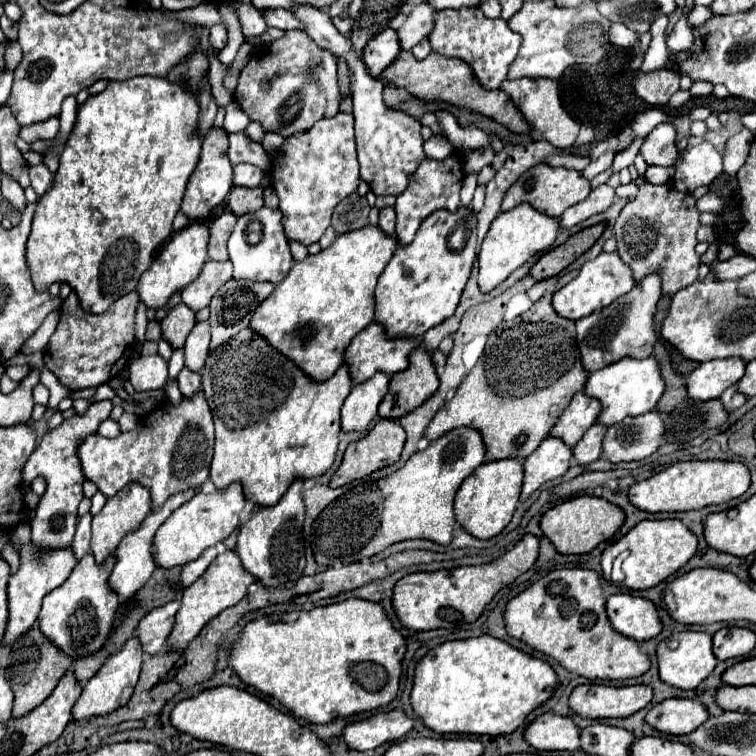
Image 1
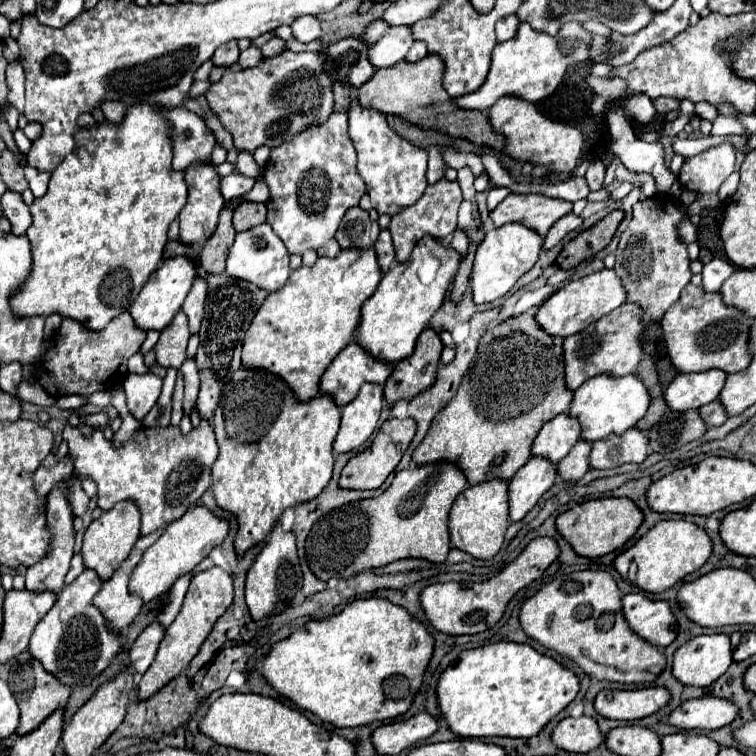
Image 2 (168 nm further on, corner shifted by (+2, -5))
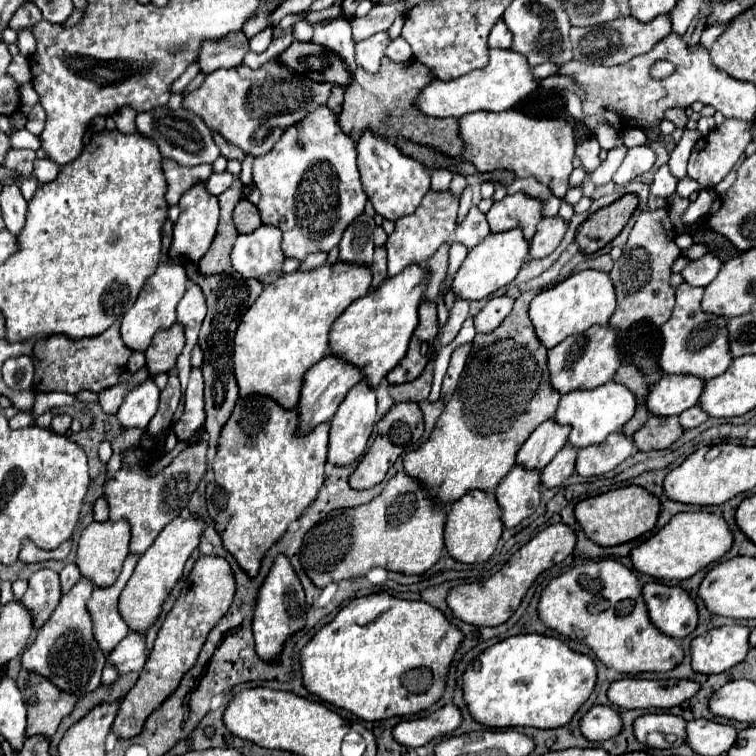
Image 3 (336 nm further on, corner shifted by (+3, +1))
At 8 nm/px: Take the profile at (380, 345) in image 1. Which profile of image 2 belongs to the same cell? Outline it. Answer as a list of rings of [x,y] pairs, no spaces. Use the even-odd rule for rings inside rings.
[[[357,341],[349,343],[329,365],[321,381],[321,393],[333,395],[339,405],[355,399],[363,383],[383,385],[393,371],[393,363],[375,359]]]

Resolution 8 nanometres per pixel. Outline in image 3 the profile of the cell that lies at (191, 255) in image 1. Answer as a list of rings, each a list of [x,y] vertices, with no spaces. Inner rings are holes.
[[[180,263],[158,265],[158,271],[154,273],[154,277],[146,281],[146,285],[142,287],[134,307],[120,321],[120,335],[128,349],[144,353],[156,331],[170,329],[176,323],[176,307],[186,293],[186,285],[188,285],[188,275]]]

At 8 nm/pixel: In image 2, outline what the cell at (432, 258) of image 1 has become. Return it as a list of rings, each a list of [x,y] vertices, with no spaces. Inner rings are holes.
[[[427,237],[423,241],[433,249],[433,255],[437,255],[441,259],[441,269],[439,269],[439,275],[437,275],[433,287],[423,285],[417,277],[417,271],[419,271],[423,259],[411,257],[405,263],[395,263],[395,267],[391,267],[383,275],[377,291],[361,307],[361,323],[357,327],[355,341],[361,347],[365,347],[373,357],[383,359],[387,363],[397,363],[413,353],[417,337],[427,329],[429,319],[443,305],[447,289],[449,289],[453,277],[457,275],[457,269],[461,263],[461,255],[453,247],[447,247],[433,237]]]

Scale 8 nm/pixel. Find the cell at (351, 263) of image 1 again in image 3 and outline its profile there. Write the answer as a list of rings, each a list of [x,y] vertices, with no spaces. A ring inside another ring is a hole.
[[[322,265],[314,271],[282,275],[266,285],[254,305],[242,315],[234,335],[234,377],[240,397],[264,395],[280,407],[292,409],[298,403],[302,377],[328,351],[332,323],[350,303],[370,291],[372,271],[364,265]]]

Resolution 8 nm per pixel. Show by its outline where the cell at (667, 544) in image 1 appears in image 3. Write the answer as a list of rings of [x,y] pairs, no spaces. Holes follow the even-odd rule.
[[[696,511],[696,513],[678,513],[662,527],[656,535],[646,539],[642,545],[632,549],[632,563],[638,571],[652,575],[656,579],[674,579],[682,581],[718,561],[734,543],[734,535],[722,515]]]

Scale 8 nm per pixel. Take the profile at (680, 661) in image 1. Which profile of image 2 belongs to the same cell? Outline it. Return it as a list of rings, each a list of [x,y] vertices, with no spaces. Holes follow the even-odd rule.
[[[699,635],[675,651],[671,673],[683,685],[709,687],[731,663],[729,635]]]

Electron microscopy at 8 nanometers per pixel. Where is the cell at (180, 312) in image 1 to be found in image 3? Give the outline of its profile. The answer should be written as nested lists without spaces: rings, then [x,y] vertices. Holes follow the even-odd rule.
[[[174,323],[168,331],[158,331],[146,349],[146,369],[148,377],[154,379],[160,373],[168,373],[184,347],[182,325]]]

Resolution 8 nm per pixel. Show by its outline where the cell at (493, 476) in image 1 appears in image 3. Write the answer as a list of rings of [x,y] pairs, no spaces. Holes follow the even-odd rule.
[[[468,491],[462,499],[458,499],[446,513],[444,525],[444,547],[454,561],[472,565],[484,563],[496,551],[498,539],[502,535],[502,521],[500,521],[500,507],[494,497],[484,491]]]

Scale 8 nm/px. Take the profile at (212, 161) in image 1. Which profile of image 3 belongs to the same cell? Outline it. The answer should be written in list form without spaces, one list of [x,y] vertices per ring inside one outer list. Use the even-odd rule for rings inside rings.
[[[202,183],[194,185],[190,191],[186,191],[180,199],[180,217],[174,223],[174,235],[172,235],[172,245],[170,245],[170,261],[184,257],[190,263],[198,263],[204,253],[208,251],[208,247],[212,245],[212,239],[216,235],[216,227],[218,227],[218,199],[210,193],[206,193],[206,187]]]

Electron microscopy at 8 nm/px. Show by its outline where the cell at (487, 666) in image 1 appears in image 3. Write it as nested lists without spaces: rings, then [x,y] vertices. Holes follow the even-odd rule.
[[[526,633],[508,637],[484,653],[464,673],[464,699],[472,717],[486,727],[556,729],[568,725],[596,687],[594,659],[572,651],[562,639]]]

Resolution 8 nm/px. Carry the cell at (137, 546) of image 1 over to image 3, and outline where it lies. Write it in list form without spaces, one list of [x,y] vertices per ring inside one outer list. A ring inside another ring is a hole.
[[[128,557],[124,561],[122,573],[116,579],[116,583],[106,589],[96,587],[92,591],[92,597],[86,603],[92,623],[94,623],[94,639],[98,641],[98,647],[102,649],[104,655],[108,655],[128,635],[126,621],[118,613],[118,597],[126,585],[126,581],[132,575],[136,561],[138,561],[138,557]]]

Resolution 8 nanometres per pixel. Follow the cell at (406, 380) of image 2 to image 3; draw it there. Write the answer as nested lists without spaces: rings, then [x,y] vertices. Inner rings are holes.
[[[422,301],[418,309],[420,321],[418,327],[410,339],[410,347],[404,355],[404,359],[386,375],[390,385],[414,381],[430,361],[430,353],[434,351],[434,339],[438,333],[438,315],[436,315],[436,303],[434,301]]]

